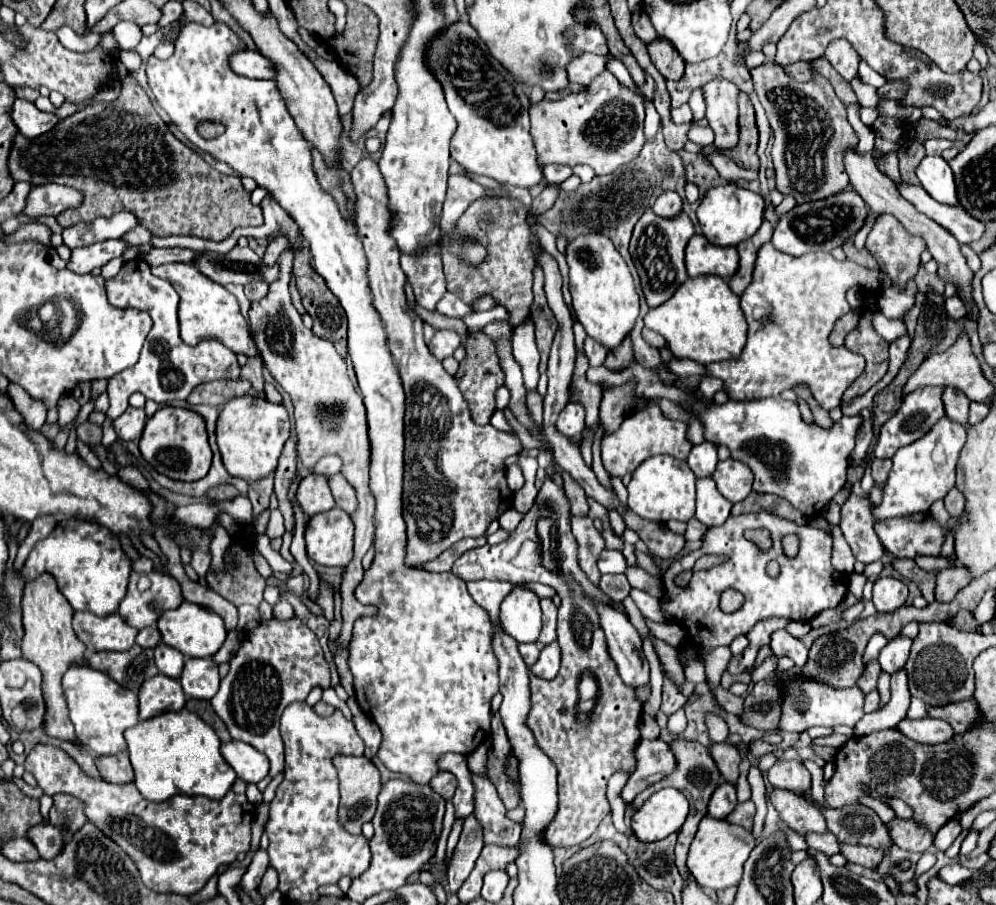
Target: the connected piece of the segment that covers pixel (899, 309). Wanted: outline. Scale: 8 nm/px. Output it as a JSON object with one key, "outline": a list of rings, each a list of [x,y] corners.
{"outline":[[[910,281],[904,291],[898,287],[890,287],[878,295],[878,307],[880,313],[890,317],[890,319],[904,319],[908,309],[914,305],[914,295],[916,295],[916,283]]]}

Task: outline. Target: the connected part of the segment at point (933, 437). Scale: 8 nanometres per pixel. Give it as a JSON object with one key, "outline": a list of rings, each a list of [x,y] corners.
{"outline":[[[948,417],[938,421],[926,437],[902,447],[892,457],[892,471],[886,481],[884,499],[874,507],[874,515],[878,519],[900,517],[904,513],[928,513],[930,505],[938,499],[944,499],[954,489],[956,477],[956,461],[958,453],[966,443],[966,429],[958,423],[952,423]]]}

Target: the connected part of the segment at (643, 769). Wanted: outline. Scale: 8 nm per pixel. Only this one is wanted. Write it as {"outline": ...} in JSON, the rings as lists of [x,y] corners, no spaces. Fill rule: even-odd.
{"outline":[[[654,739],[654,741],[640,741],[636,749],[636,771],[628,779],[628,783],[622,789],[622,799],[626,803],[632,803],[636,795],[640,795],[644,789],[648,789],[654,781],[660,781],[662,777],[668,777],[676,769],[676,757],[668,743]]]}

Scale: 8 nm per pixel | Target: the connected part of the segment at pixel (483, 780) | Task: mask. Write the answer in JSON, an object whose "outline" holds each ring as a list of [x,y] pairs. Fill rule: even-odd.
{"outline":[[[470,773],[474,779],[474,817],[484,829],[484,843],[516,845],[520,841],[520,825],[506,817],[506,807],[488,777]]]}

